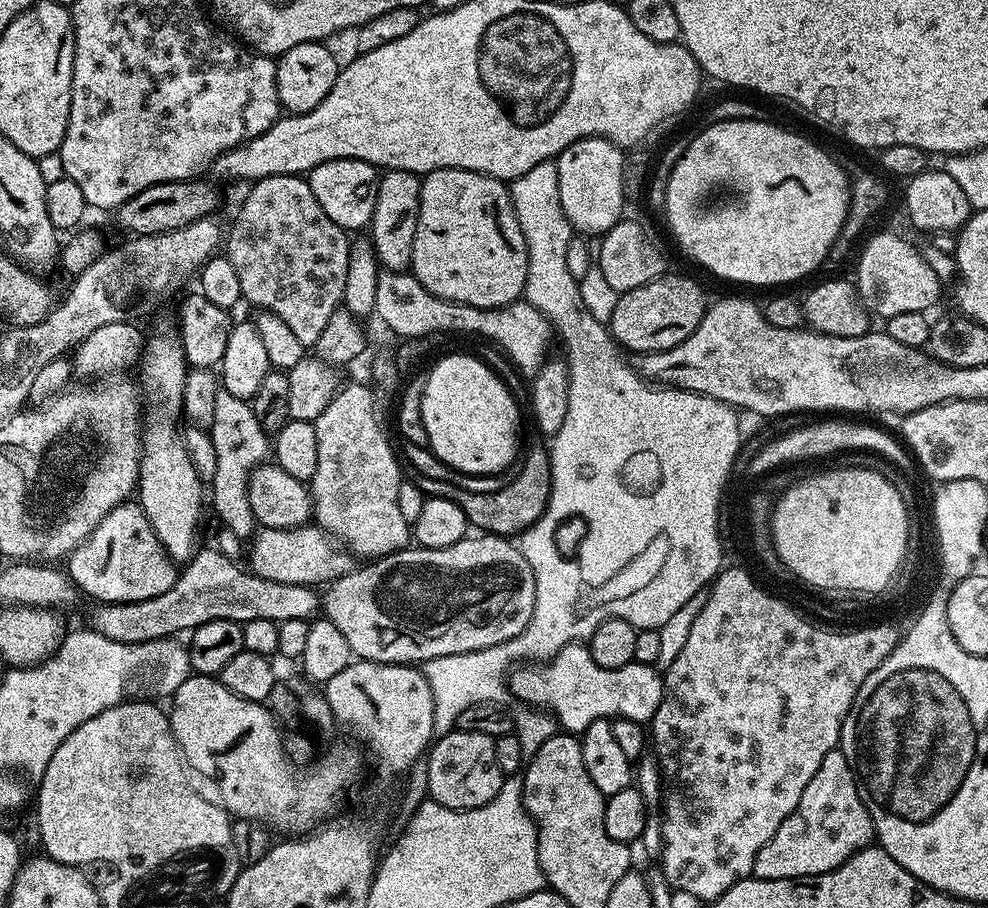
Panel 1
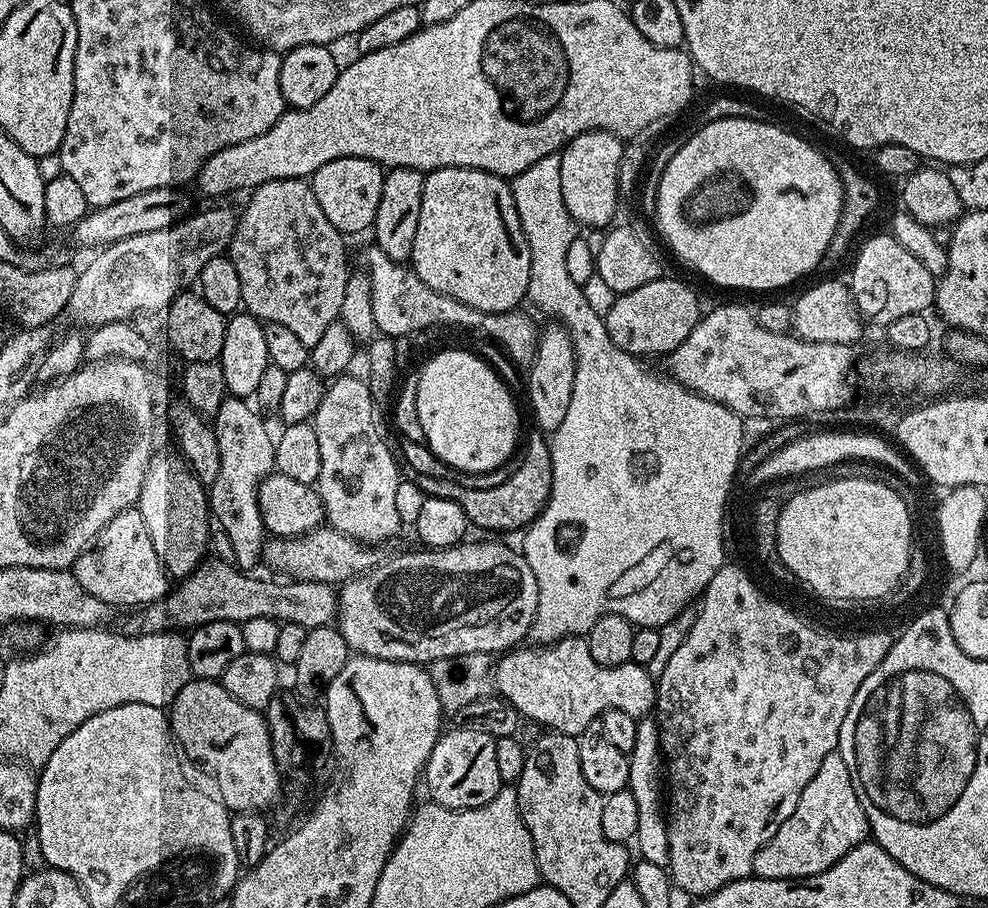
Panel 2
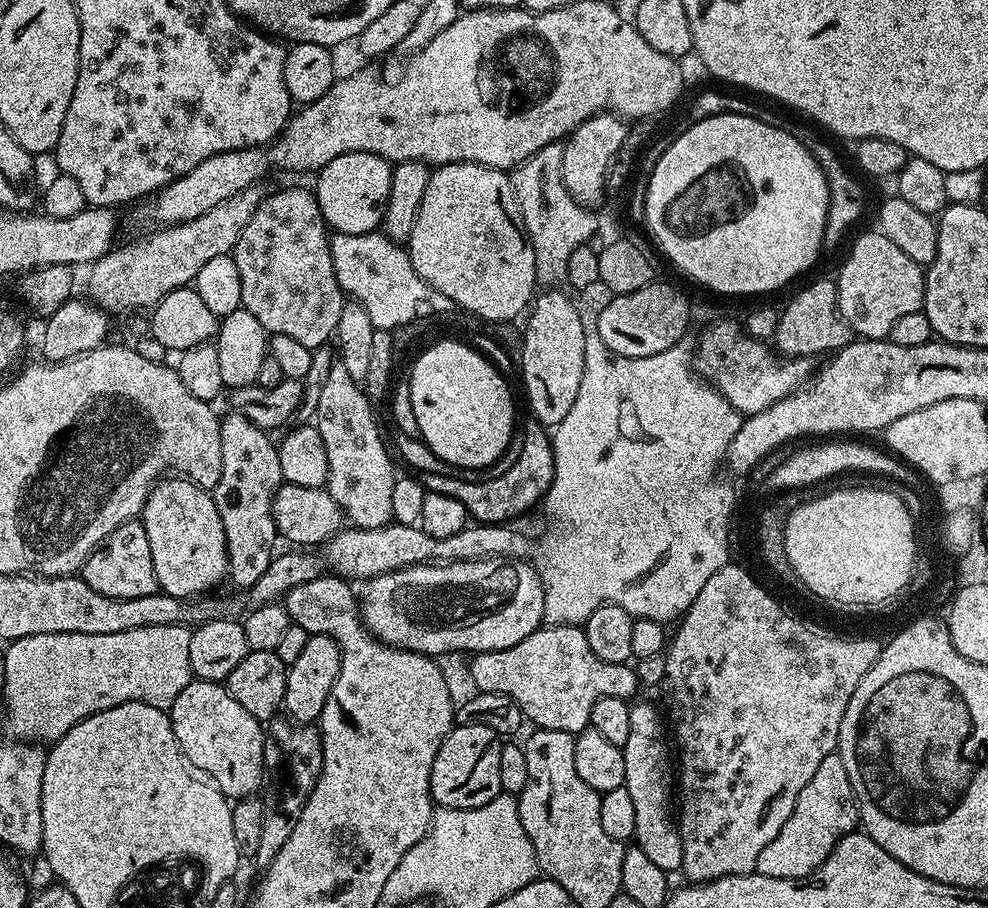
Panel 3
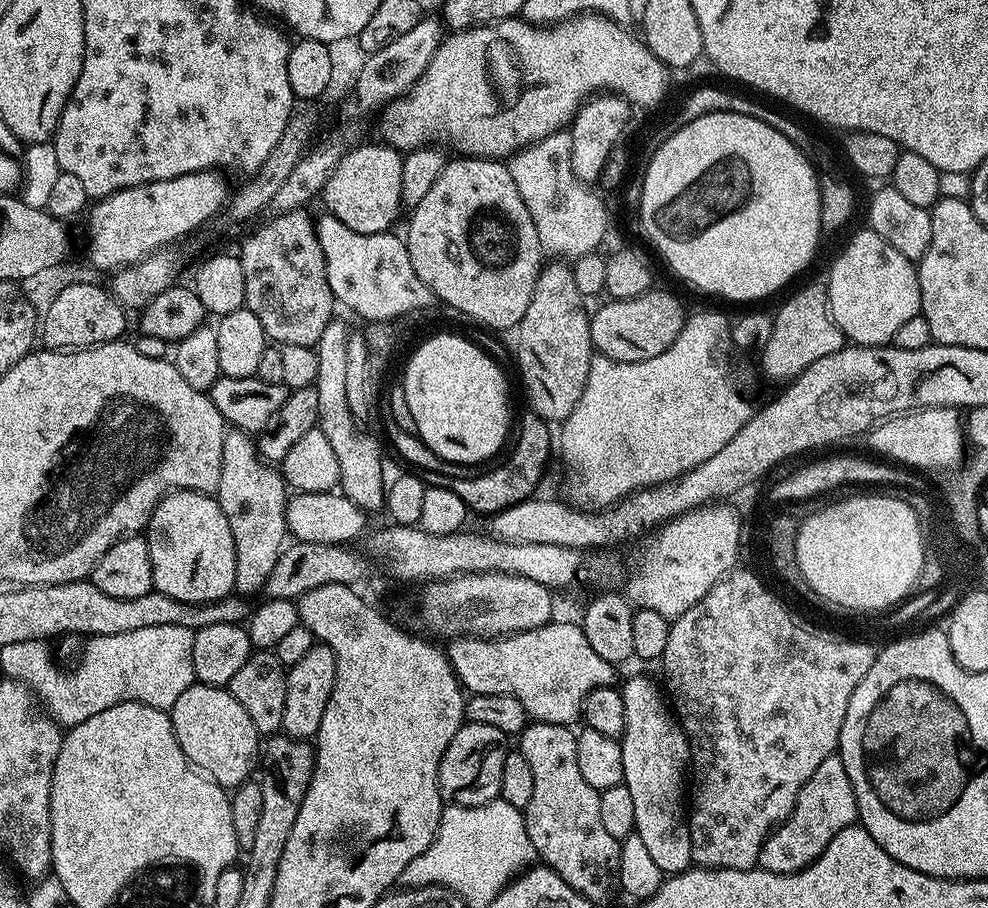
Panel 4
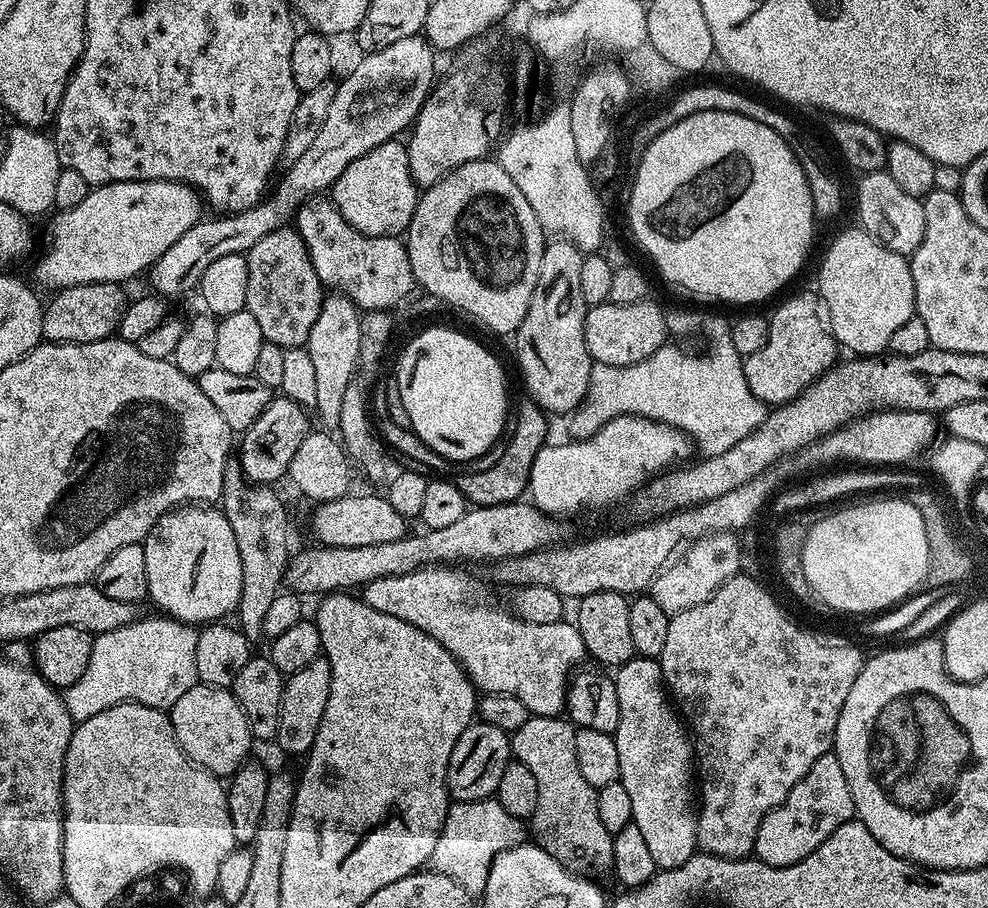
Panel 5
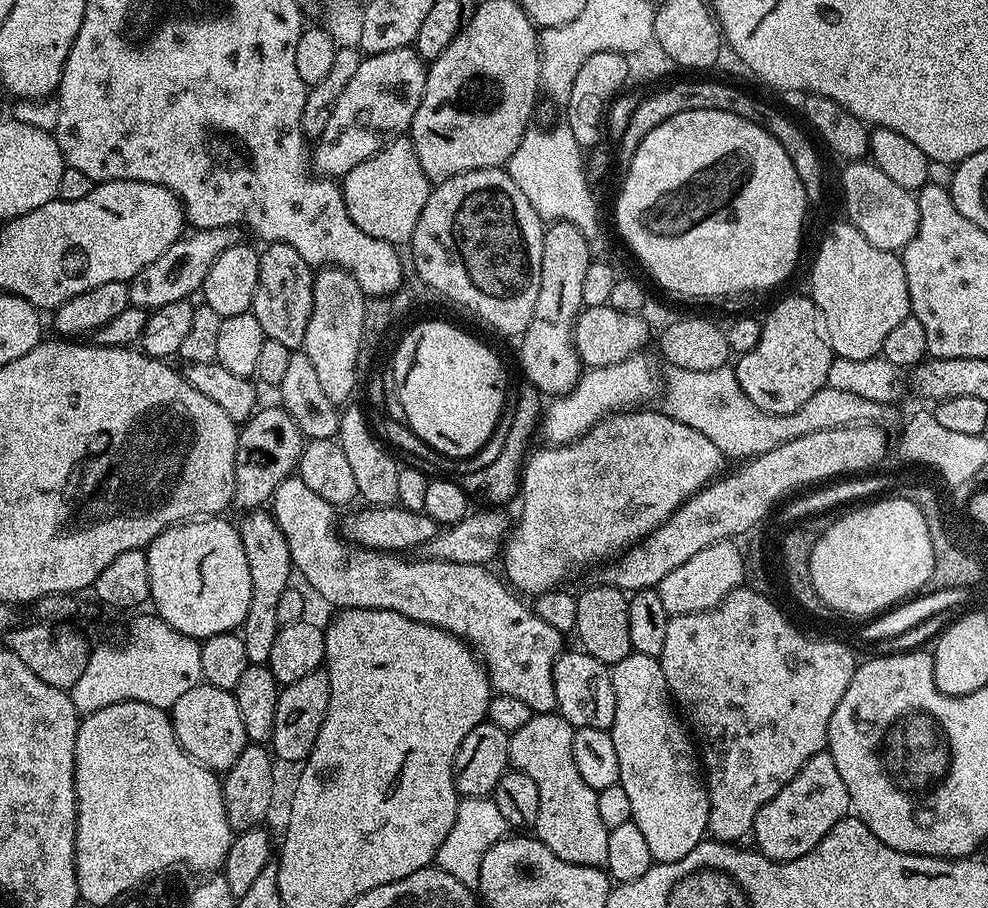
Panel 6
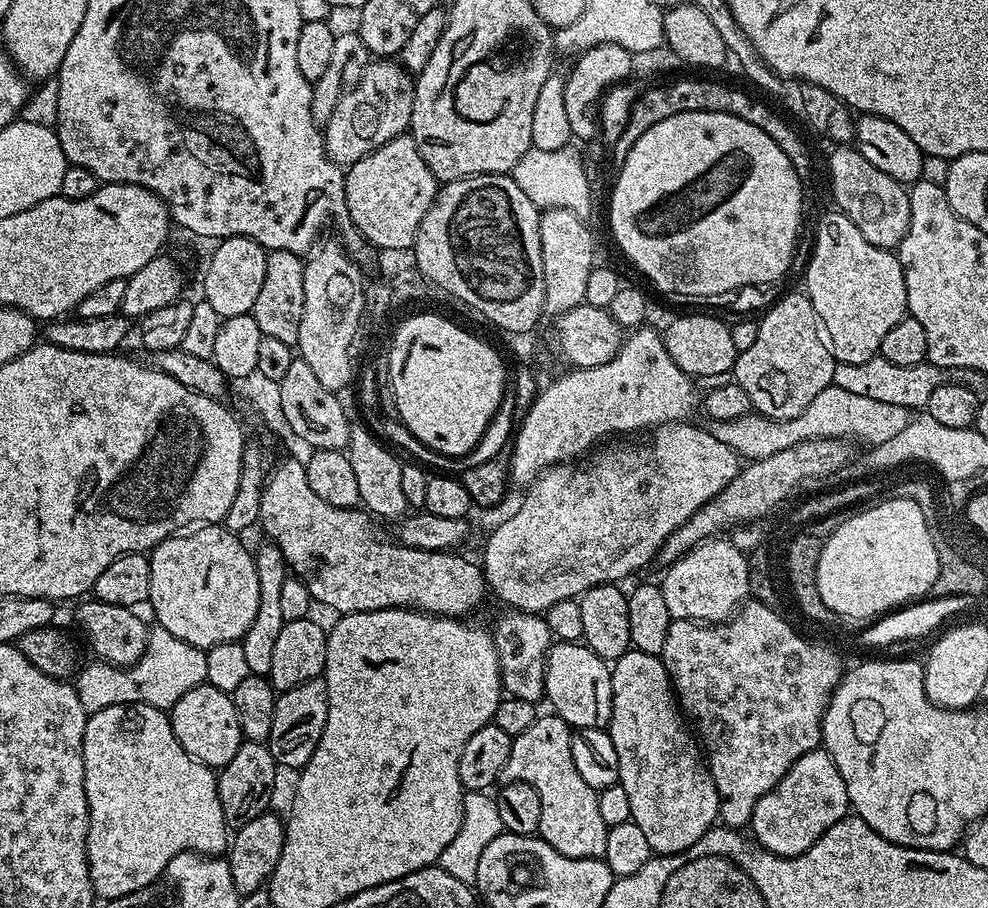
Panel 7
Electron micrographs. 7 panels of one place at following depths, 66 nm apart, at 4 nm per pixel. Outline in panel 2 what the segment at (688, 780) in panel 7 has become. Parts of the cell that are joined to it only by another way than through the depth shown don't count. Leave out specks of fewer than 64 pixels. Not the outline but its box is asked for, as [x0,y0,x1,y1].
[627,718,670,866]

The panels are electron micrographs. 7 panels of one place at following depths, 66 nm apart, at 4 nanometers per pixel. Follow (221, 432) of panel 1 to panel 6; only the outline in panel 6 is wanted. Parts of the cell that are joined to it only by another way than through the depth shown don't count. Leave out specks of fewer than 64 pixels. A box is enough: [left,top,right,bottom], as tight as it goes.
[238,511,294,665]

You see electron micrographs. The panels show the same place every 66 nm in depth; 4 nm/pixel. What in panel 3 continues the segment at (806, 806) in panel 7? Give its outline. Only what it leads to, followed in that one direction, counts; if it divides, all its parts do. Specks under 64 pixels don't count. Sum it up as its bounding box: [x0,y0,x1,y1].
[756,754,860,880]

